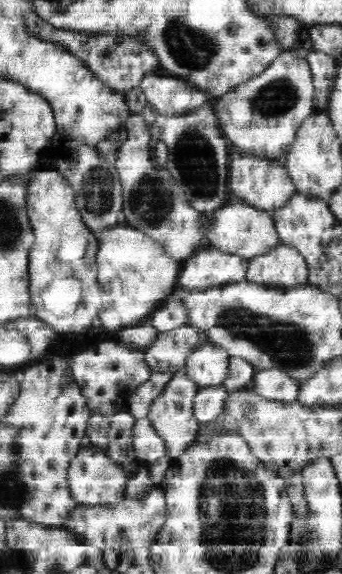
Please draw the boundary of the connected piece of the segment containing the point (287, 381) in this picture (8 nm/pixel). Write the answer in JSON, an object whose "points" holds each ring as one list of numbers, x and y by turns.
{"points":[[261,369,252,378,252,391,267,400,285,404,298,400,300,383,280,369]]}

